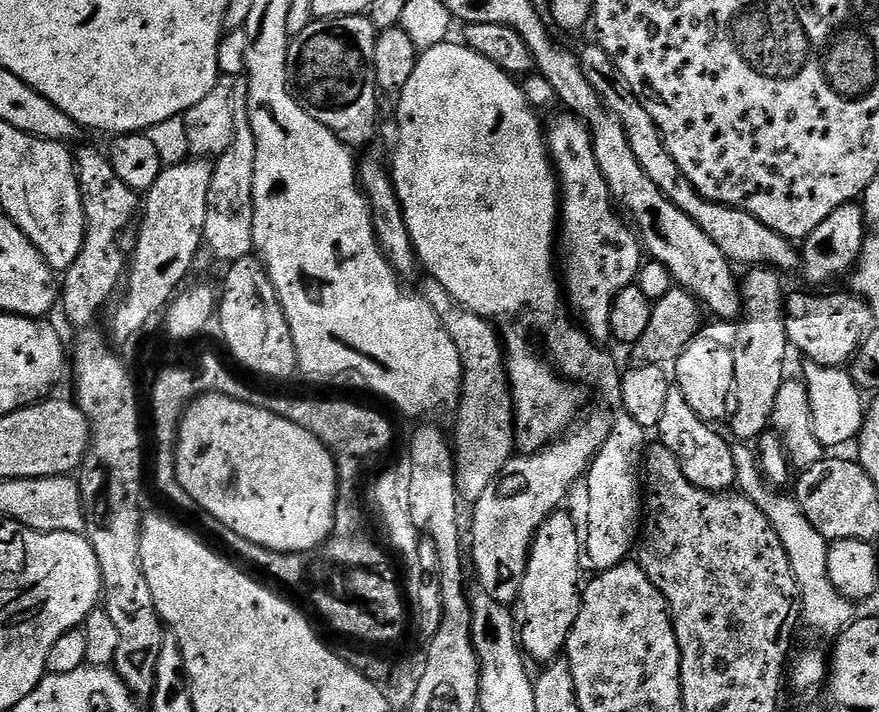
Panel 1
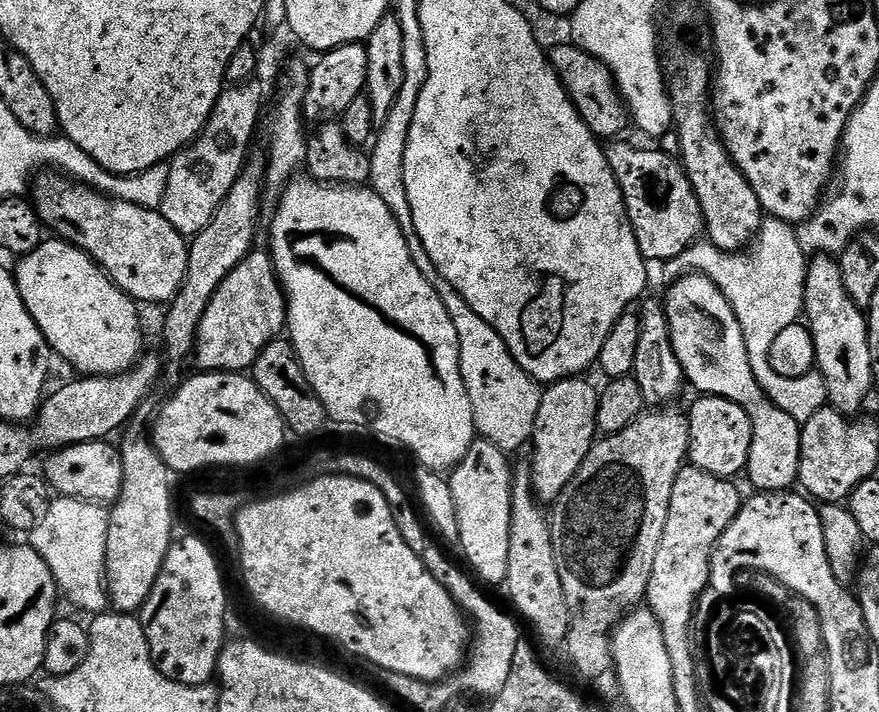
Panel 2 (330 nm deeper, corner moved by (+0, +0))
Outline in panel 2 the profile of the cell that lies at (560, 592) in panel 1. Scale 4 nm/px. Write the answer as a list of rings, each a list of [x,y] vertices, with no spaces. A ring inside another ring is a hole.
[[[570,376],[567,380],[557,380],[541,391],[538,414],[534,422],[530,449],[532,448],[532,489],[537,500],[554,502],[566,490],[570,478],[578,474],[586,454],[590,454],[598,439],[596,415],[600,392],[590,381],[580,376]]]

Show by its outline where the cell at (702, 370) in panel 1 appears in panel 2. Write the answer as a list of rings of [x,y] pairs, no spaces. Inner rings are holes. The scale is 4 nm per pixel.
[[[721,396],[695,397],[692,409],[687,409],[688,417],[688,460],[691,467],[701,468],[715,476],[736,478],[748,467],[752,423],[742,406]]]

